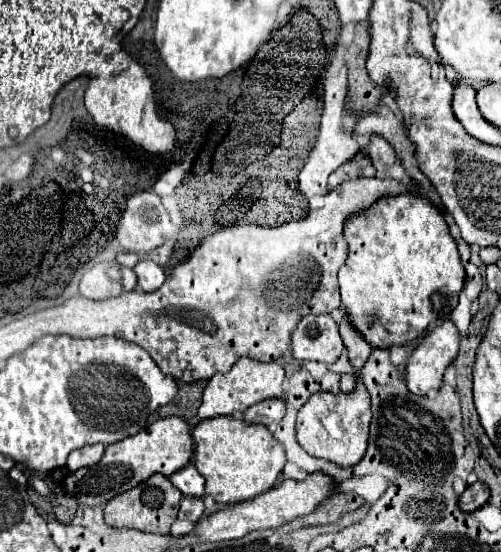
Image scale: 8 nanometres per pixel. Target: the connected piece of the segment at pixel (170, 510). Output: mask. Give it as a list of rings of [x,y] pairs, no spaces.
[[[153,475],[149,481],[137,485],[135,489],[113,497],[105,505],[105,521],[111,527],[133,527],[133,529],[139,529],[143,533],[167,535],[171,529],[171,523],[177,519],[179,501],[181,501],[179,489],[175,489],[167,477]]]

